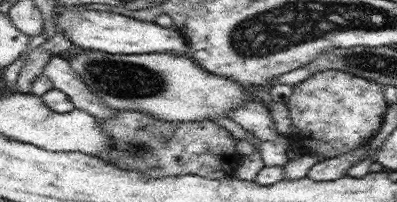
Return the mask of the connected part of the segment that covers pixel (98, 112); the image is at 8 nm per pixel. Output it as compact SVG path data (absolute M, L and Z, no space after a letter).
M52 57L44 71L42 71L44 77L48 77L52 81L52 87L62 91L64 95L68 95L70 103L74 105L74 109L80 109L80 111L86 111L88 115L92 115L96 121L106 121L106 119L112 119L114 117L114 109L106 107L98 95L94 95L86 85L84 81L80 81L80 77L72 71L70 63L64 61L62 57Z

